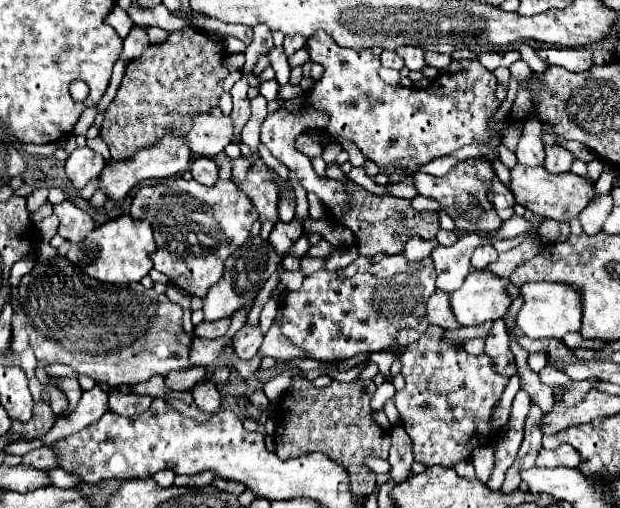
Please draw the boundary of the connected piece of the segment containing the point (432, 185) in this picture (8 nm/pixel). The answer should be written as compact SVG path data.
M477 157L477 159L465 159L459 161L447 175L443 177L433 177L433 175L425 175L425 173L415 173L413 175L413 185L417 189L419 195L435 199L441 209L451 215L451 219L455 221L457 229L465 231L465 233L475 233L475 231L483 231L483 233L491 233L501 225L499 215L495 213L495 209L491 207L489 199L487 199L487 191L491 185L491 177L495 175L493 167Z

